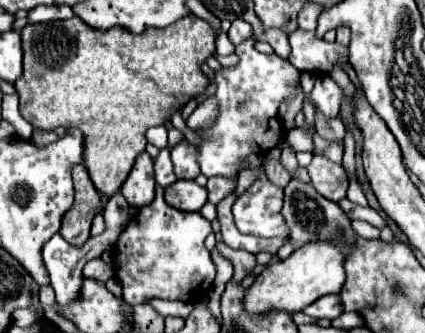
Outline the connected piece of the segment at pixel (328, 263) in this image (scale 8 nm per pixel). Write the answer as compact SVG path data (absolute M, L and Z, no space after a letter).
M309 242L307 246L295 250L287 260L279 260L269 264L255 282L245 290L243 306L249 314L267 314L271 310L281 310L287 314L301 312L305 306L313 304L317 298L325 294L337 294L345 282L343 260L347 256L347 248L341 242Z

